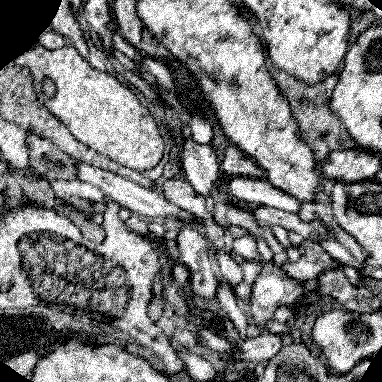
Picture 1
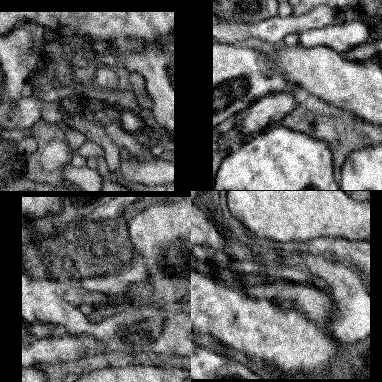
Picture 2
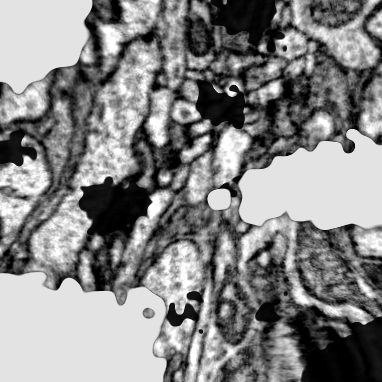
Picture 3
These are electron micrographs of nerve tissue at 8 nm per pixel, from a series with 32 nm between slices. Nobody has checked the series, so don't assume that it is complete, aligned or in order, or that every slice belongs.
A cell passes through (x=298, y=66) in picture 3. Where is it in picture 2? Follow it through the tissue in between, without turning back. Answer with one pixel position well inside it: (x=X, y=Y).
(x=52, y=114)

